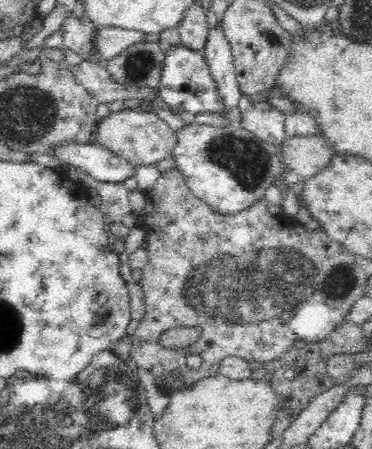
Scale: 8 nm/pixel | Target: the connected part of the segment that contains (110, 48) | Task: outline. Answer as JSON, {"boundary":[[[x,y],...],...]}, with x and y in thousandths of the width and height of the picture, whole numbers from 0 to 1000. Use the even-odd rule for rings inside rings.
{"boundary":[[[266,60],[263,85],[258,85],[261,120],[285,131],[285,136],[312,129],[333,111],[344,111],[360,98],[387,98],[392,76],[376,73],[376,67],[341,67],[323,62]]]}

